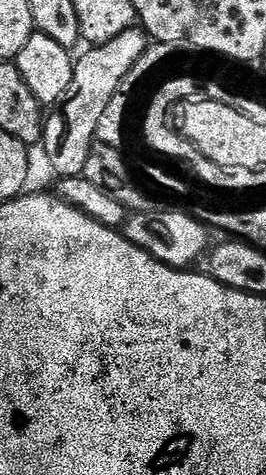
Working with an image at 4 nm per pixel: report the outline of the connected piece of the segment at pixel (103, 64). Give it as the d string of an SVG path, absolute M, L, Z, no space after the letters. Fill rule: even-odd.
M133 25L130 29L126 29L126 33L118 33L114 41L89 46L88 52L81 59L79 56L75 60L70 89L66 89L63 99L47 116L44 124L42 140L44 155L60 179L84 174L86 159L90 155L93 143L97 142L98 121L102 121L106 105L118 93L126 73L130 73L138 57L142 57L142 53L146 53L149 46L148 32L139 25Z

